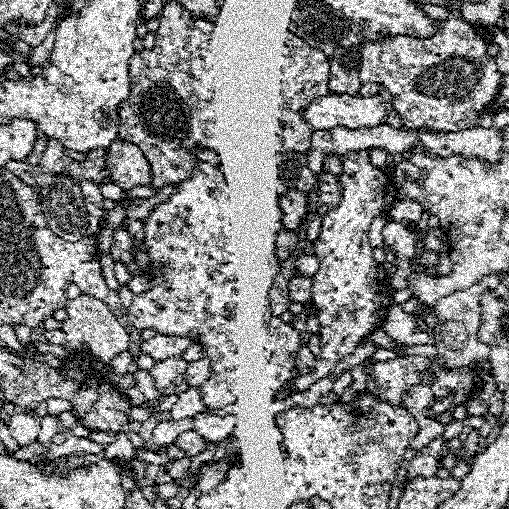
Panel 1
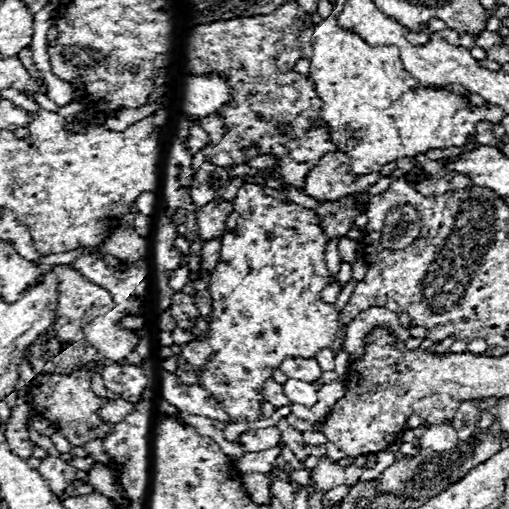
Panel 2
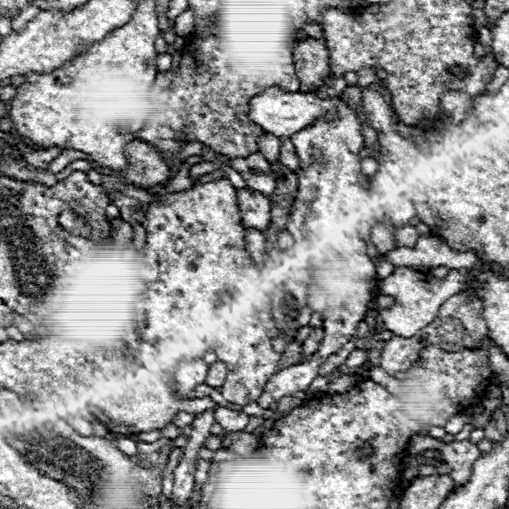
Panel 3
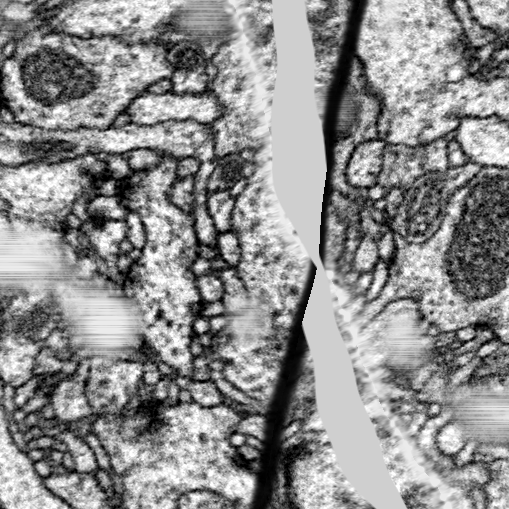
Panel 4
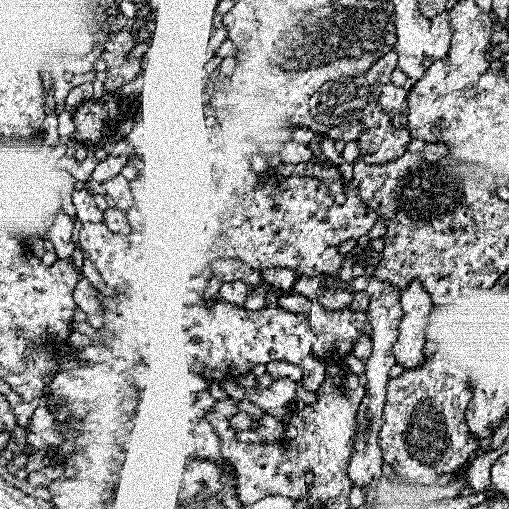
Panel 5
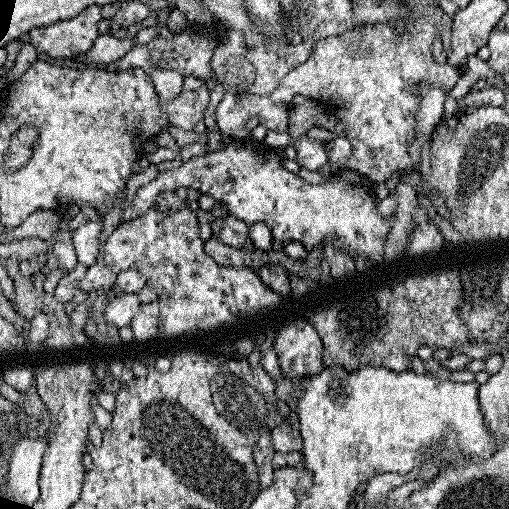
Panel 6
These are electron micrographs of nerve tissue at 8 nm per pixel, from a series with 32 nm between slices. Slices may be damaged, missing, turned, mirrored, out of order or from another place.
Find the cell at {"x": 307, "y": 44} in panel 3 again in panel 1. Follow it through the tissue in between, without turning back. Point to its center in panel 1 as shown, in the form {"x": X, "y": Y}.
{"x": 345, "y": 64}

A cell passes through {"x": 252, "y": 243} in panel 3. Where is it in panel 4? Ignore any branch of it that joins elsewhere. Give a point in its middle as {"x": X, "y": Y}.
{"x": 227, "y": 244}

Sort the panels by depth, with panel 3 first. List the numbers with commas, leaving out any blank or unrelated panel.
3, 2, 6, 1, 5, 4

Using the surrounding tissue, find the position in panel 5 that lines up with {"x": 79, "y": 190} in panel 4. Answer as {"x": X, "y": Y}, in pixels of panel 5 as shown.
{"x": 328, "y": 398}

